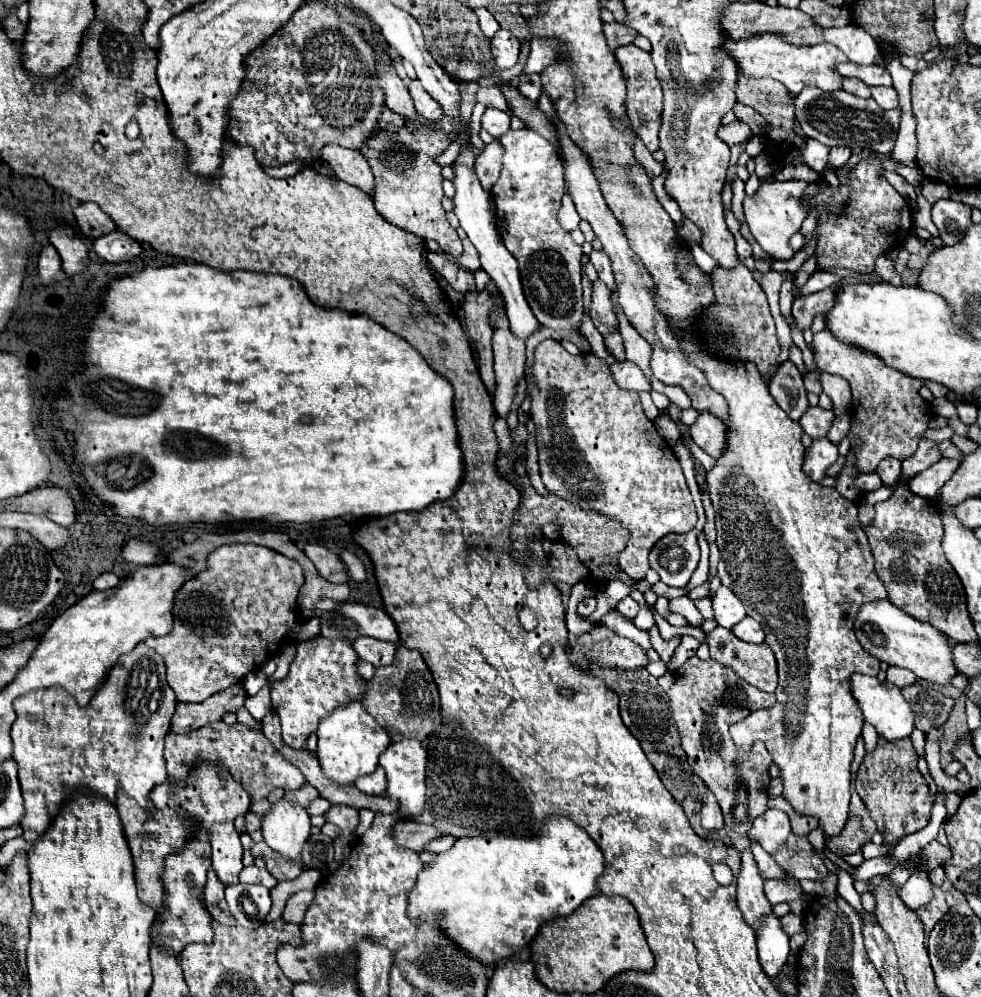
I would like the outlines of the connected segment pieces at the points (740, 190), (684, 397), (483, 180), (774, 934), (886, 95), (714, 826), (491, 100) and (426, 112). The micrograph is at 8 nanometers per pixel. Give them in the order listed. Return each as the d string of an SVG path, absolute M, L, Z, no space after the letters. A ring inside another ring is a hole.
M735 178L732 183L732 211L741 225L745 221L744 213L743 213L743 200L745 198L745 183L739 179Z
M654 382L652 388L654 388L656 392L666 394L666 396L670 398L670 402L678 404L680 408L690 408L690 398L688 398L688 394L686 394L680 386L666 386L666 384L662 384L662 382Z
M494 140L492 144L486 144L484 152L476 158L476 174L480 178L480 184L484 190L490 190L494 186L494 182L498 180L500 176L500 170L502 170L502 152L504 148L500 146L498 140Z
M774 912L760 918L758 926L758 958L764 972L770 978L776 978L780 968L786 964L790 954L790 938L782 930L780 916Z
M878 86L878 88L872 88L872 98L878 102L880 108L884 110L892 110L892 108L898 108L898 94L894 88L884 88L884 86Z
M708 794L704 798L704 804L702 804L702 828L706 832L714 832L714 830L718 830L722 826L724 826L722 810L720 810L716 798L712 794Z
M492 86L492 88L480 88L476 92L476 100L486 104L486 106L494 106L494 108L500 108L504 112L510 112L510 104L506 100L506 96L502 94L502 90L498 86Z
M418 78L408 80L408 92L410 92L414 106L416 106L416 112L420 116L424 116L428 122L436 122L442 118L442 106L422 88Z

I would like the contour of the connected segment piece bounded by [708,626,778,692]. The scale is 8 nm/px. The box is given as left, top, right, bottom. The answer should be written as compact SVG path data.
M718 626L708 634L708 648L714 660L734 668L748 684L764 692L776 690L776 658L768 644L748 644L738 640L732 630Z

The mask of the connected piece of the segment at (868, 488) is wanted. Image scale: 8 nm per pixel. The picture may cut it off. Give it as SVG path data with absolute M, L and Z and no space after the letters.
M868 472L868 474L860 474L856 478L856 488L860 488L862 492L872 492L878 490L882 486L882 480L876 472Z

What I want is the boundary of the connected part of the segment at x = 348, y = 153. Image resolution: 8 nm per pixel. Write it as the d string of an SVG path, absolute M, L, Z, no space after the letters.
M326 144L326 148L322 148L320 160L326 162L334 170L334 174L338 174L338 178L346 180L348 184L358 186L366 194L374 190L374 176L368 162L358 150L346 150L336 144Z

